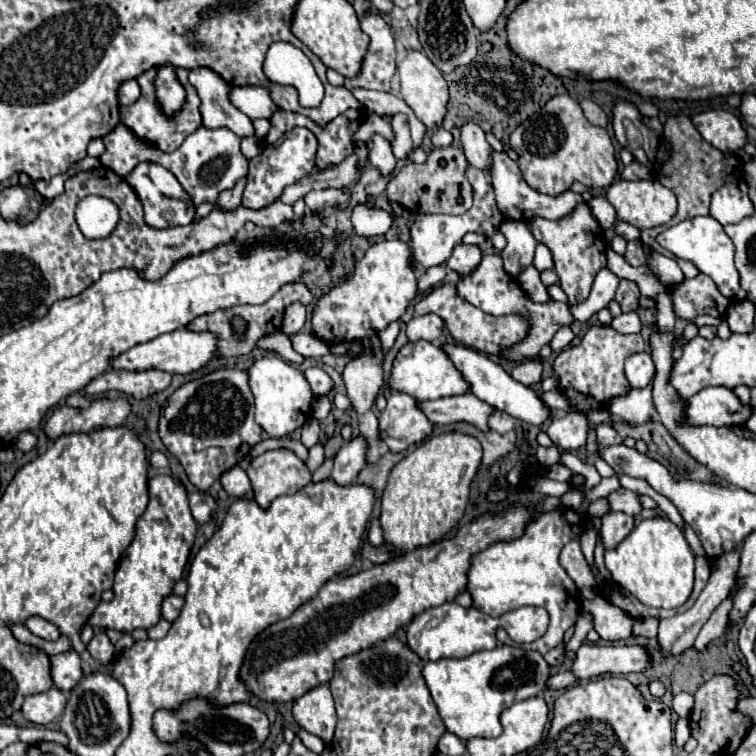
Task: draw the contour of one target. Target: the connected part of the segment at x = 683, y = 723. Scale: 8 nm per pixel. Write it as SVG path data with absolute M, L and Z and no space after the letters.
M679 718L677 726L675 726L675 744L677 744L677 748L679 748L679 750L683 750L685 742L689 740L689 736L691 736L691 730L689 730L689 722L687 722L685 718Z

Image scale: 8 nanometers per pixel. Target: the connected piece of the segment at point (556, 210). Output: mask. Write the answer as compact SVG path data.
M493 152L493 168L491 168L491 178L493 178L493 190L495 190L495 198L497 198L497 206L503 212L505 218L509 220L531 220L535 216L541 218L549 218L549 220L559 220L563 216L567 216L577 202L581 202L581 196L575 194L573 190L561 192L559 196L547 196L541 194L537 190L533 190L521 176L517 162L513 162L505 152Z

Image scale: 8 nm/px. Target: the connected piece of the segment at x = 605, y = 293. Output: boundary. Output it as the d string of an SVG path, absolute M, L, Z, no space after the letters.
M603 268L593 282L589 298L583 304L569 306L573 318L579 322L587 322L595 312L599 312L601 308L605 308L613 300L617 286L619 286L619 278L611 270Z

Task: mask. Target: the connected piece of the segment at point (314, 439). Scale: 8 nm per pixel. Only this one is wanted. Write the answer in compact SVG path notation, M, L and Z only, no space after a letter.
M315 418L307 420L307 424L303 424L303 434L301 434L301 442L311 448L313 444L319 442L319 436L321 436L321 430L319 430L319 422Z

